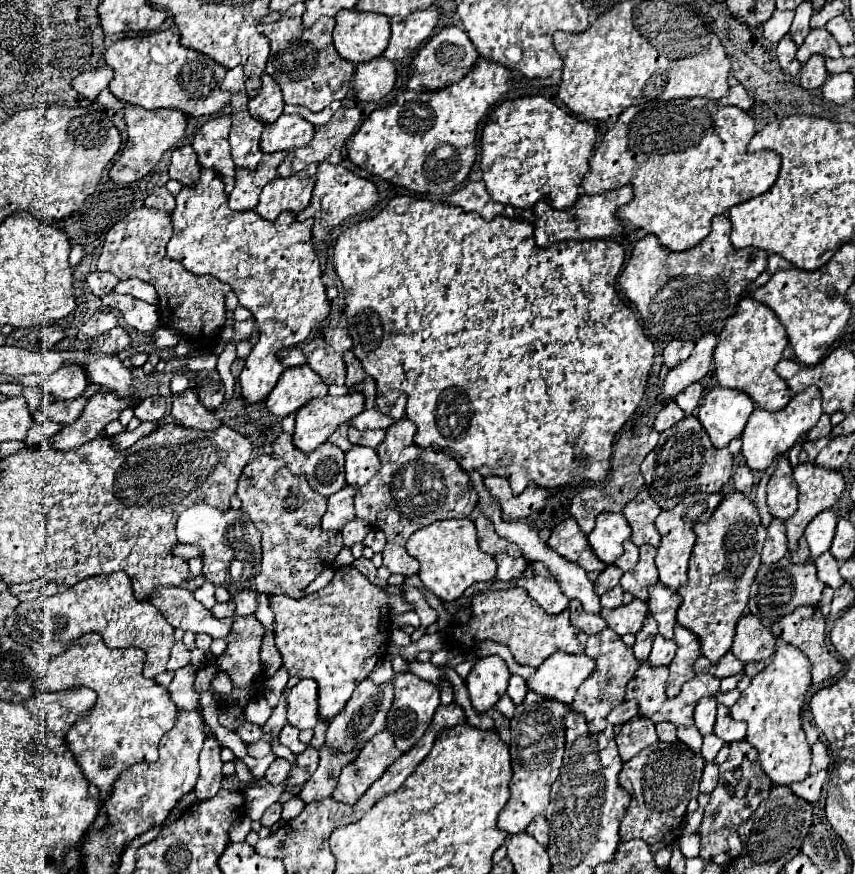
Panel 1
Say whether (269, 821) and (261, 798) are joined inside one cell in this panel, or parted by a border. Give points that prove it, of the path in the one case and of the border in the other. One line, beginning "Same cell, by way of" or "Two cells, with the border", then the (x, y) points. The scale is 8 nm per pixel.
Two cells, with the border (260, 821), (261, 817), (263, 816), (263, 813), (265, 813), (265, 811), (271, 805), (273, 805), (273, 803), (277, 803), (278, 801)

